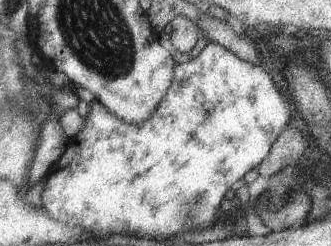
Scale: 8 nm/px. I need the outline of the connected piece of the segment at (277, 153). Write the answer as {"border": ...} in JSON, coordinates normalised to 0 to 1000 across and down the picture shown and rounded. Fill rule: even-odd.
{"border":[[[864,516],[864,533],[852,533],[852,549],[834,557],[834,581],[822,589],[804,646],[792,646],[792,663],[773,679],[779,711],[804,720],[804,728],[822,720],[846,687],[888,671],[918,630],[924,606],[931,606],[931,581],[924,581],[918,549],[894,524]]]}

